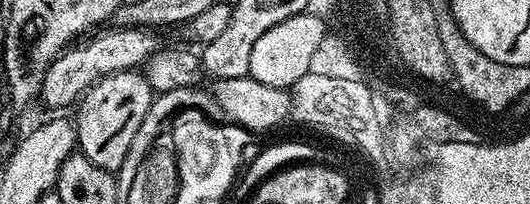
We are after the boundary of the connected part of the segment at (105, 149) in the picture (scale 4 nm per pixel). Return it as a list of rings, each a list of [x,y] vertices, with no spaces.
[[[124,70],[95,83],[76,107],[75,125],[80,153],[99,164],[99,168],[114,172],[120,170],[123,156],[127,156],[131,139],[135,132],[139,132],[139,124],[143,124],[143,116],[147,116],[147,108],[151,108],[154,97],[155,92],[144,73],[137,70]]]

